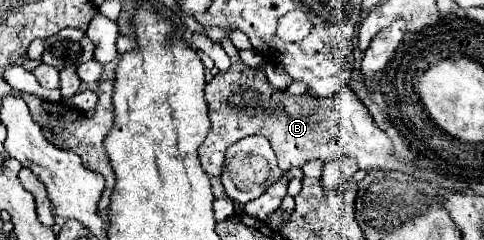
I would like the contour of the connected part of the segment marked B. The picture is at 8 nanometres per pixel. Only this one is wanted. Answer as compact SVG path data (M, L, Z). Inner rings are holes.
M237 60L231 64L227 72L215 74L213 80L205 86L205 100L209 106L211 130L205 142L199 146L199 160L209 176L219 178L219 172L223 172L225 150L251 134L267 136L277 154L277 162L283 176L281 180L271 184L267 192L263 192L259 198L245 206L245 214L253 218L265 220L269 214L273 214L287 196L287 184L289 184L287 172L293 168L301 168L303 164L311 162L315 156L327 162L327 160L335 160L337 154L343 154L355 158L361 170L397 170L449 190L461 192L465 188L463 182L455 182L441 174L429 172L417 166L415 162L405 162L397 154L393 154L393 144L389 136L383 130L379 130L379 126L369 116L367 108L361 104L361 100L353 94L349 86L341 88L341 92L337 92L329 100L315 100L313 96L307 94L289 96L287 92L271 88L269 82L265 80L263 70L255 70L243 64L241 60Z

